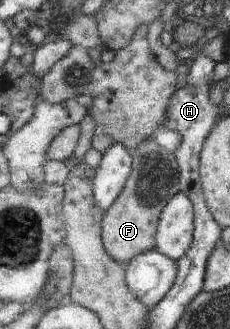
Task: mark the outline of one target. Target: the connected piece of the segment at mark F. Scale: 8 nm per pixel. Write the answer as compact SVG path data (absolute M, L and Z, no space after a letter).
M142 140L129 151L132 165L129 178L102 216L102 243L110 254L121 264L127 263L136 254L155 246L155 233L160 214L168 200L180 192L177 159L174 153L164 149L155 140Z

